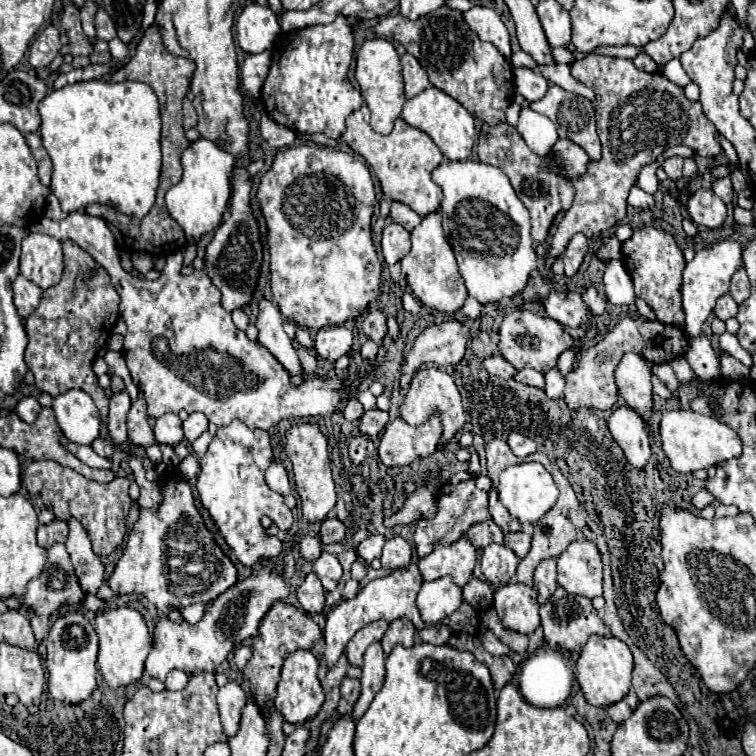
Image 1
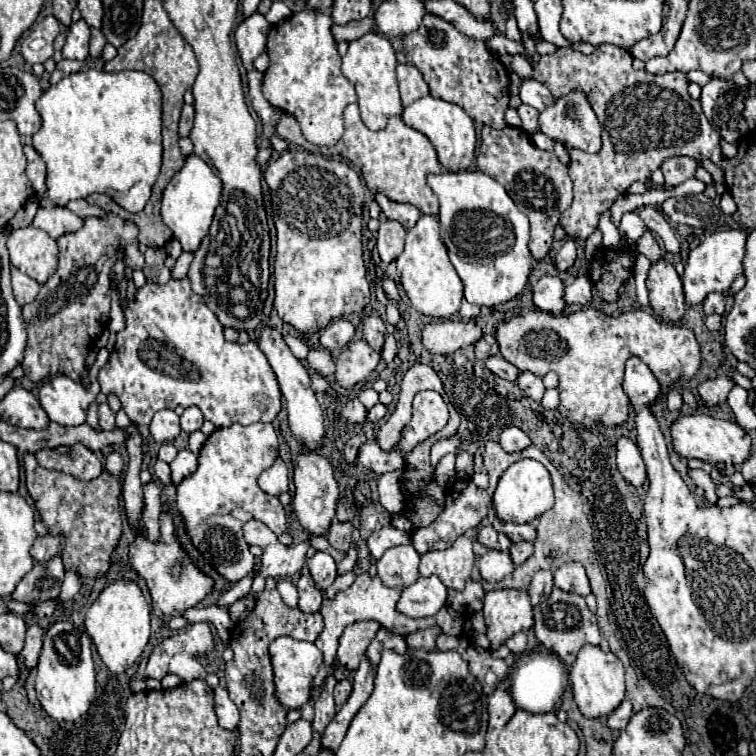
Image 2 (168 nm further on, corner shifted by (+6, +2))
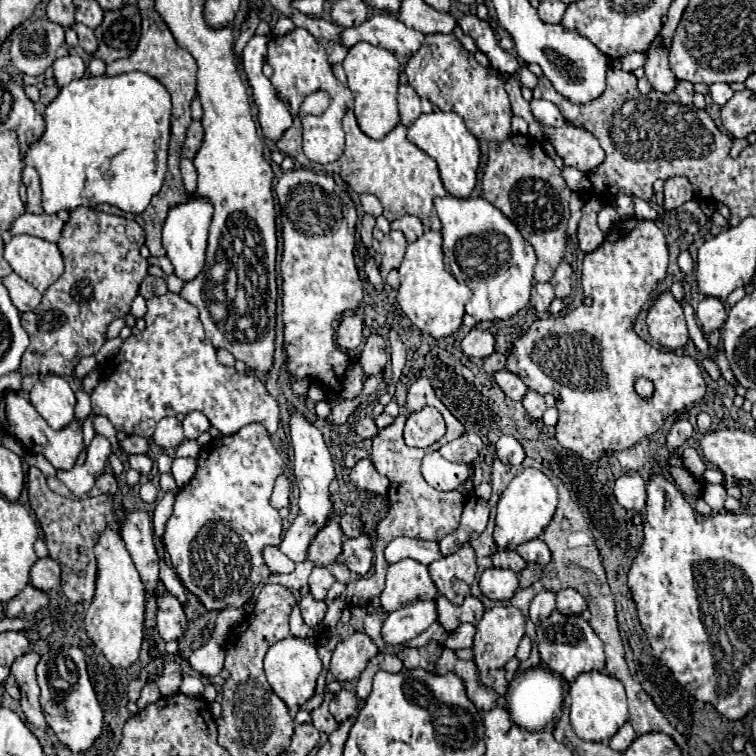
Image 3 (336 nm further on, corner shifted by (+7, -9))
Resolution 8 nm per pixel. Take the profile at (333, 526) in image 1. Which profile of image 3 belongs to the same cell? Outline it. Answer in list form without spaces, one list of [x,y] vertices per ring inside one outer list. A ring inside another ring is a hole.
[[[366,535],[346,539],[342,545],[342,561],[352,573],[358,573],[364,577],[372,567],[372,557],[374,557],[372,543]]]

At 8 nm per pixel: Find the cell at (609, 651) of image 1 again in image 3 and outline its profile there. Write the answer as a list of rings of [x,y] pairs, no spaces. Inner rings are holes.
[[[584,671],[570,683],[570,723],[584,741],[608,741],[626,721],[628,721],[628,705],[624,685],[602,671]]]

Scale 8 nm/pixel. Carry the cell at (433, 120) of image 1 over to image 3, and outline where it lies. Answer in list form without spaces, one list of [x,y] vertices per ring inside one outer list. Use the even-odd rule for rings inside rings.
[[[454,111],[424,113],[408,127],[408,139],[438,163],[442,183],[450,195],[464,197],[472,193],[476,185],[476,171],[480,165],[480,147],[476,137],[466,129],[460,115],[456,115]]]

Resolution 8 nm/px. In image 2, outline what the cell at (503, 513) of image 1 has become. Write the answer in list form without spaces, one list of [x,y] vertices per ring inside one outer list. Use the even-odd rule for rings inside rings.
[[[503,524],[501,530],[511,538],[511,542],[523,542],[523,540],[533,542],[537,536],[531,524]]]

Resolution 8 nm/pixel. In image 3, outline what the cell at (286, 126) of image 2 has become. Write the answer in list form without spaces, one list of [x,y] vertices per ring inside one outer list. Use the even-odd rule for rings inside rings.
[[[348,111],[344,115],[344,131],[346,131],[346,149],[344,149],[342,157],[330,165],[318,165],[318,163],[306,159],[306,155],[302,153],[300,117],[294,119],[294,125],[284,131],[284,135],[276,141],[276,145],[284,155],[290,155],[302,167],[336,175],[348,185],[350,191],[354,191],[358,195],[364,195],[364,193],[376,195],[384,207],[384,217],[388,221],[394,221],[404,215],[416,215],[426,229],[440,231],[440,219],[436,215],[432,199],[446,195],[446,189],[440,181],[436,161],[406,139],[406,127],[402,123],[398,123],[384,139],[374,141],[360,131],[354,113]]]

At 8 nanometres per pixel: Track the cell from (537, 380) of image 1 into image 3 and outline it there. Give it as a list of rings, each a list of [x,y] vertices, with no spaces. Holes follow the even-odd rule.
[[[528,391],[528,393],[524,395],[522,403],[524,403],[526,411],[530,413],[530,417],[534,417],[534,419],[540,419],[542,413],[544,413],[544,409],[546,409],[544,397],[542,397],[540,393],[536,393],[536,391]]]

